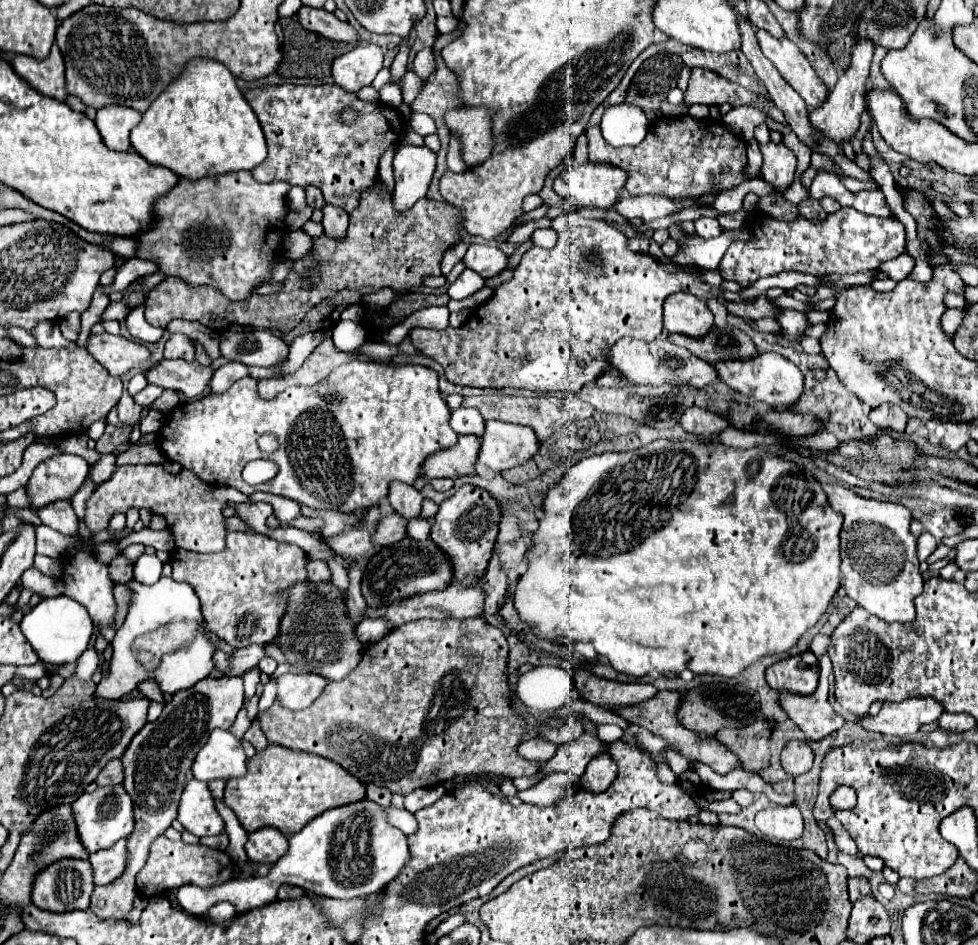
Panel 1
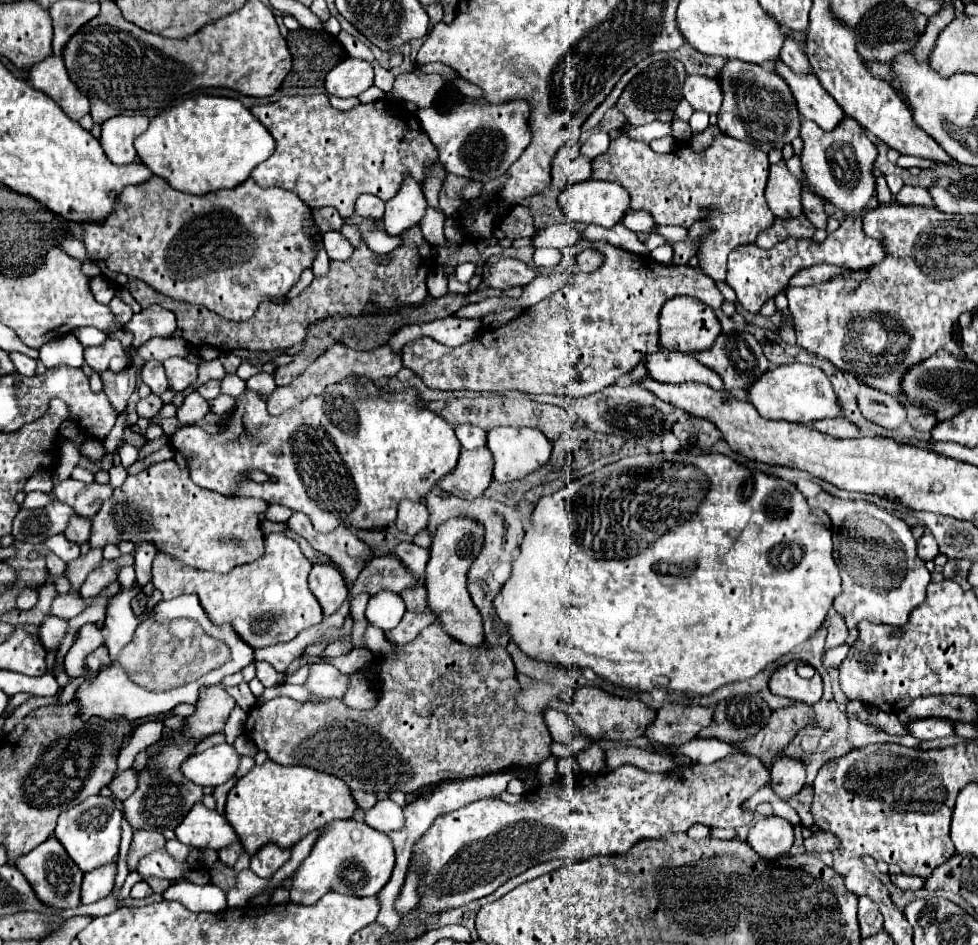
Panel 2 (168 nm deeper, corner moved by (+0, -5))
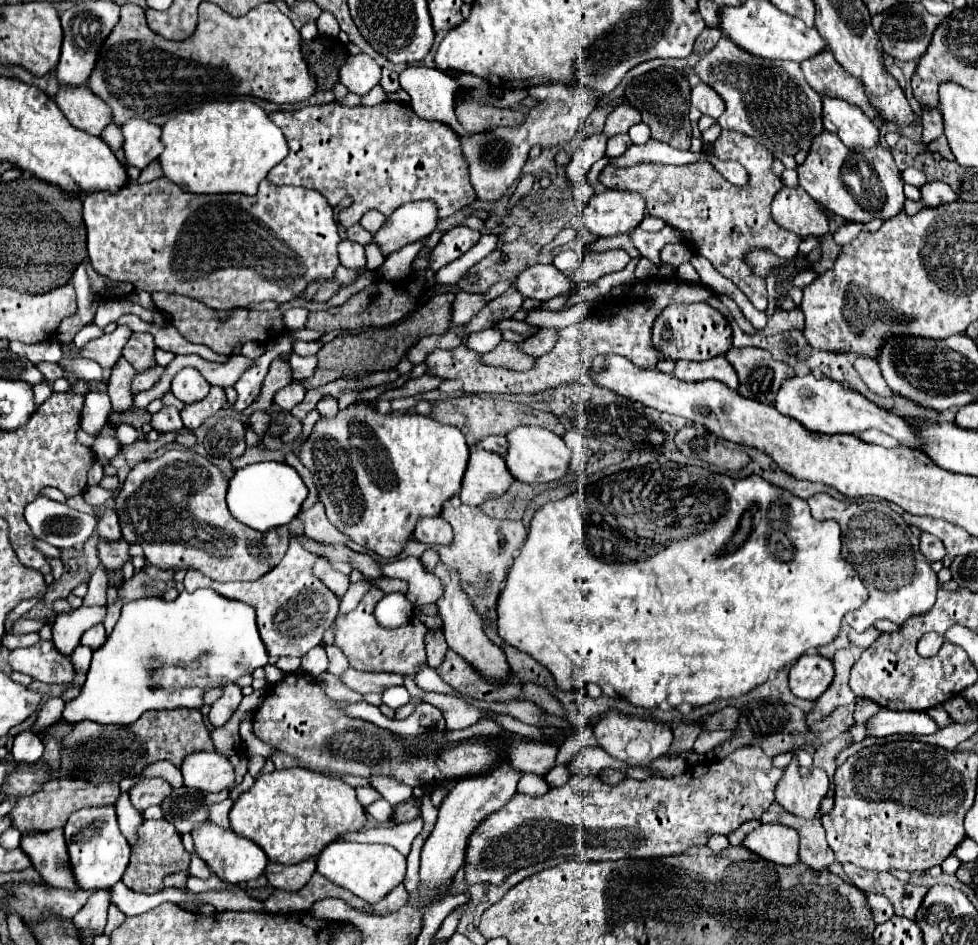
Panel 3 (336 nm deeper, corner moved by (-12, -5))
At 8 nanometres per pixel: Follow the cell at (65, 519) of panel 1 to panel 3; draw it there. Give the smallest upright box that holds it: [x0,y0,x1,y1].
[98,540,130,572]

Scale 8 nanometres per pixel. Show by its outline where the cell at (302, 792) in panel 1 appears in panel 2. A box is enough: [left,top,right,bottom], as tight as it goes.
[224,760,356,854]

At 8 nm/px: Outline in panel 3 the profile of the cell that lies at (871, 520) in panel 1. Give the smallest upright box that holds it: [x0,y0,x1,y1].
[810,494,938,632]

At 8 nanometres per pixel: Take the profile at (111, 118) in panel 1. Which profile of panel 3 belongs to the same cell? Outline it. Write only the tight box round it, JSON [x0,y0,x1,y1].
[122,118,164,170]

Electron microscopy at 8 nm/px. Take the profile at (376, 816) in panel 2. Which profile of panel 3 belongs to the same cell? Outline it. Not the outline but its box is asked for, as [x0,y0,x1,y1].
[366,798,392,822]

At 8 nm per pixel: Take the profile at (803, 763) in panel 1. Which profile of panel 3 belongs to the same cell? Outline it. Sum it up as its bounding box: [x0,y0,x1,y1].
[776,762,828,818]

